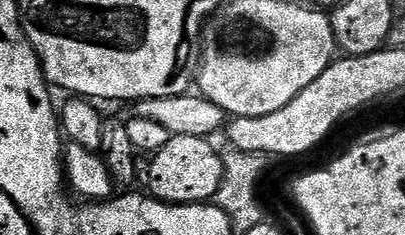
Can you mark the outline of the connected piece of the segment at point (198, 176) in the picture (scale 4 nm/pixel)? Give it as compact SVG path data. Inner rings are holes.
M170 136L169 142L152 154L148 192L158 201L167 201L170 205L212 202L223 179L224 165L220 152L213 150L209 144L204 137Z

